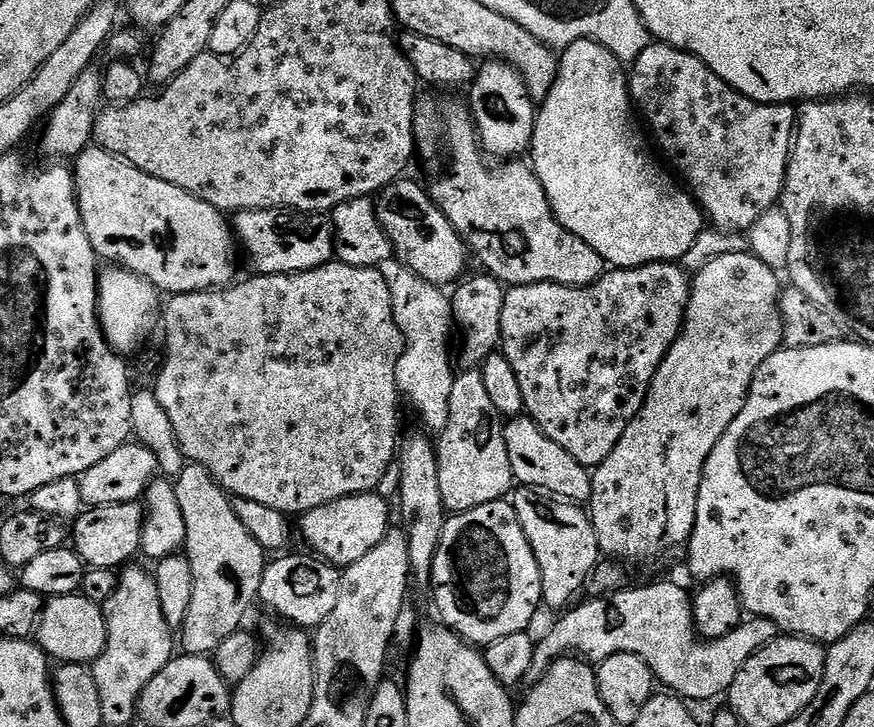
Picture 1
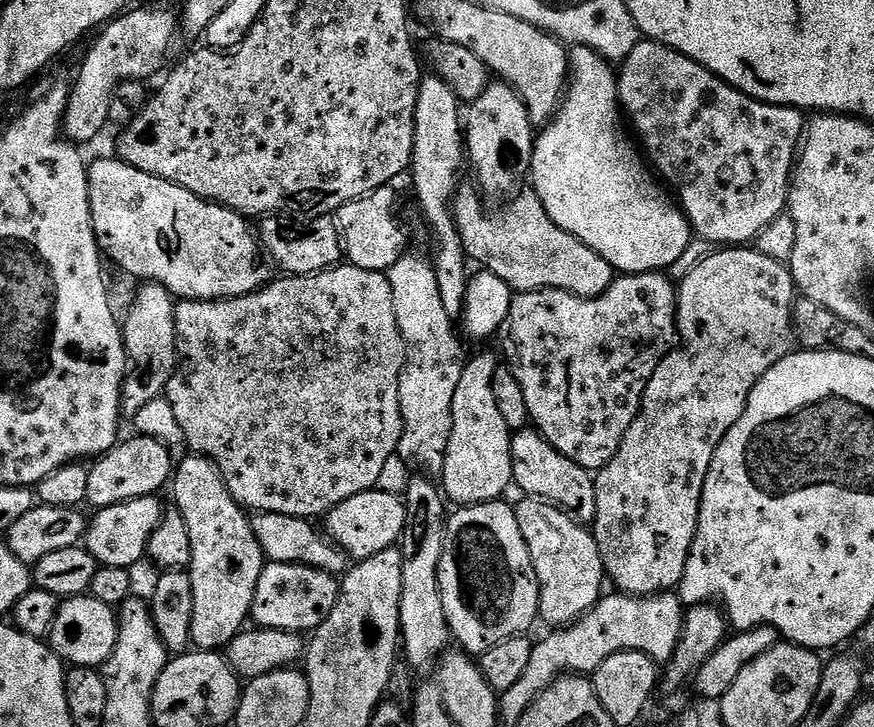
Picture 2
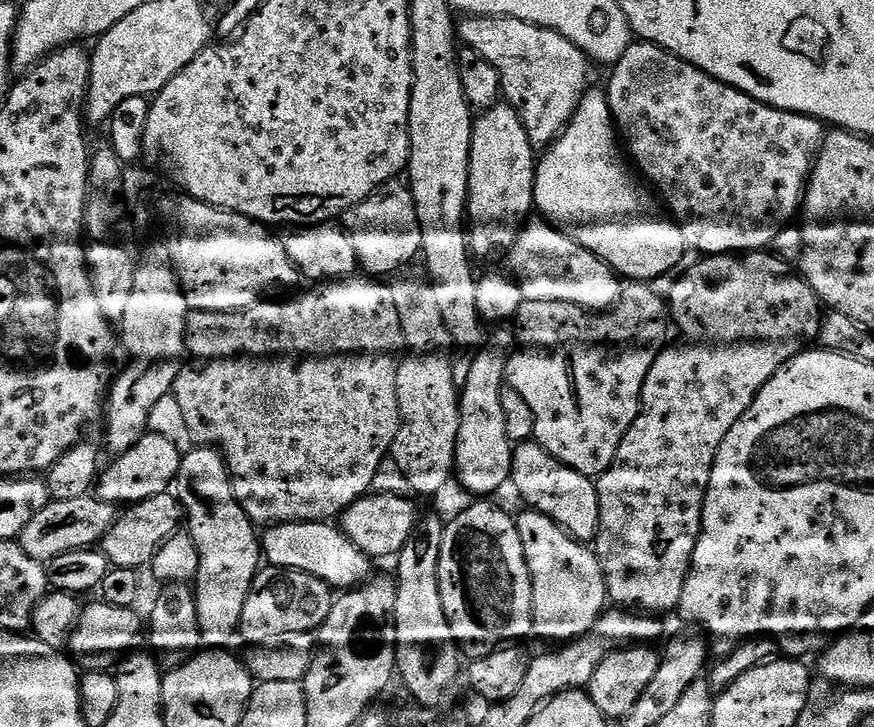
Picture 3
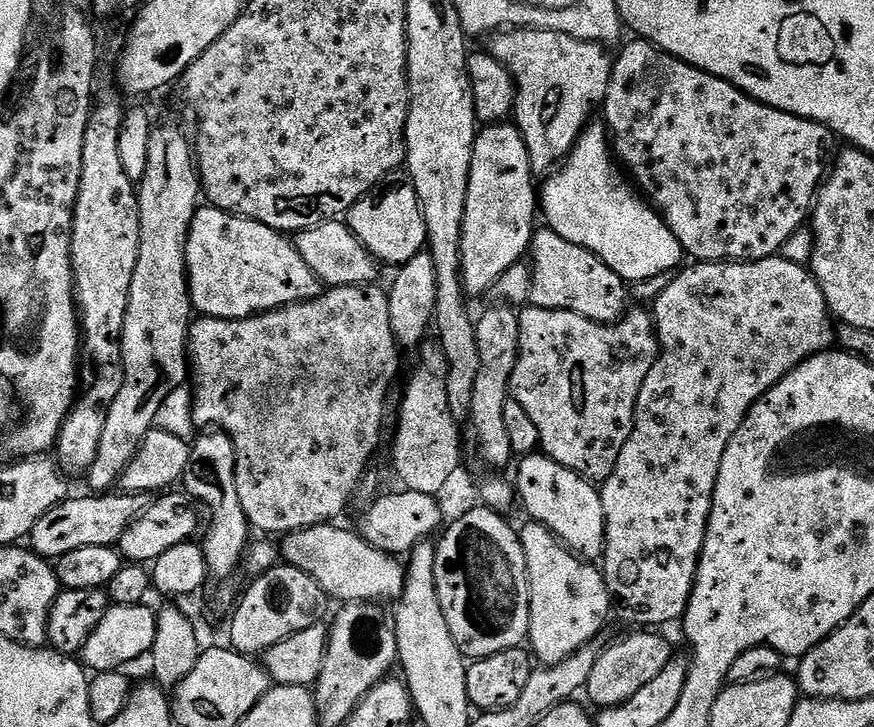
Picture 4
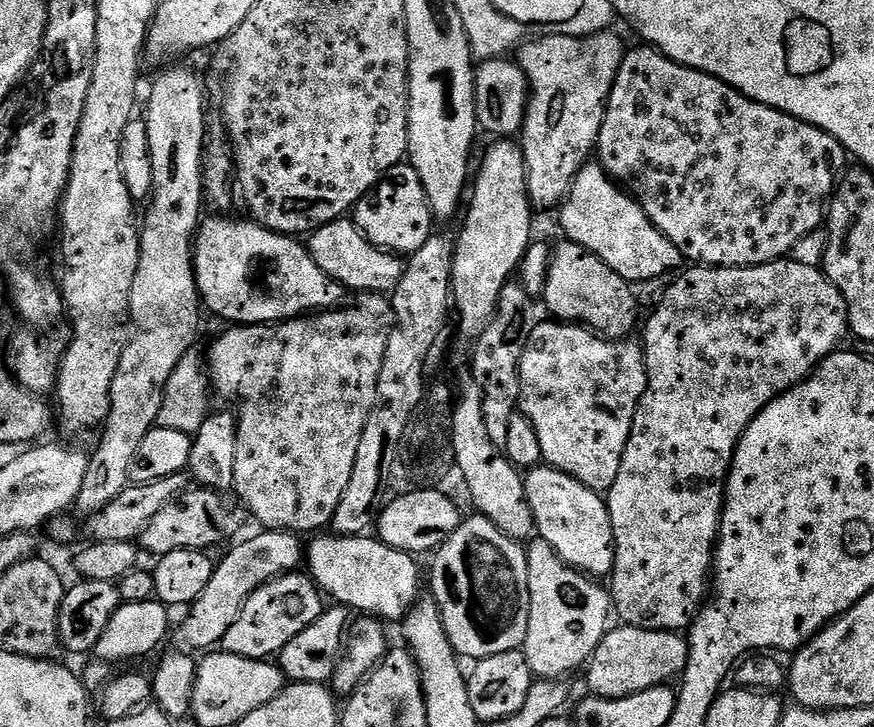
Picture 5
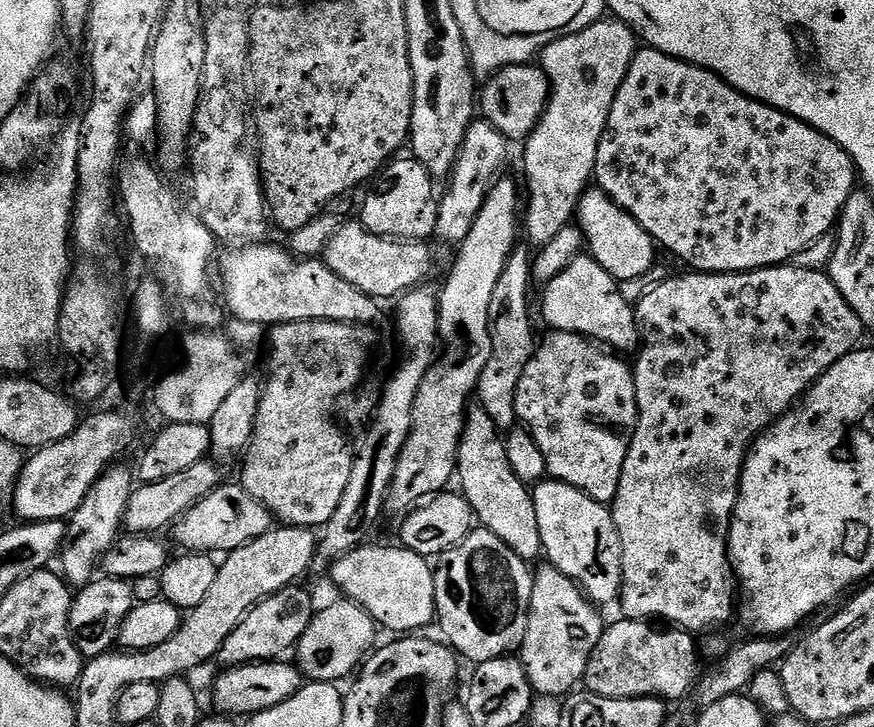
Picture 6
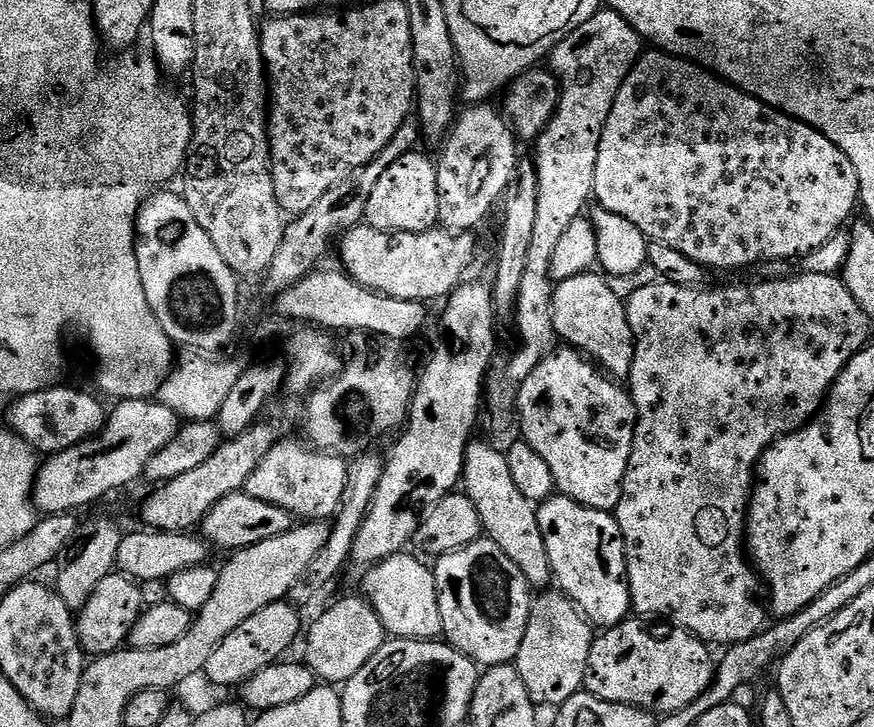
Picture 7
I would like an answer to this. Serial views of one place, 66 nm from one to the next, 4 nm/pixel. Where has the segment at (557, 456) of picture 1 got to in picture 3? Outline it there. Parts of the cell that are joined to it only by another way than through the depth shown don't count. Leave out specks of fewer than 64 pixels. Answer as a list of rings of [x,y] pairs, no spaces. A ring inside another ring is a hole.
[[[525,442],[513,447],[512,450],[512,475],[510,477],[511,487],[516,487],[516,492],[525,500],[527,507],[534,512],[546,514],[546,518],[554,518],[562,530],[581,542],[592,542],[596,539],[596,531],[600,525],[600,511],[598,510],[598,494],[593,477],[583,476],[578,470],[558,462],[545,448],[541,448],[535,442]]]

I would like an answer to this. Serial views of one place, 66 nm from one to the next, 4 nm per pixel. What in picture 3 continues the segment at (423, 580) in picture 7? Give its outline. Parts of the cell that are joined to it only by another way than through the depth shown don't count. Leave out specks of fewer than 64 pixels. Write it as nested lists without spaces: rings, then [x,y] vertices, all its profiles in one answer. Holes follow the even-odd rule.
[[[311,520],[265,527],[260,536],[260,547],[263,559],[271,567],[305,572],[326,582],[333,590],[351,590],[363,584],[374,572],[370,557],[346,538],[343,528],[332,522]]]

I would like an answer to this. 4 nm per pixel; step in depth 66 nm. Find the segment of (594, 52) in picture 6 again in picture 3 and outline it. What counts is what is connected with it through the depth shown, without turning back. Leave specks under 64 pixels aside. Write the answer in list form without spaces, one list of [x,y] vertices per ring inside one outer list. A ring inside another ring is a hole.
[[[468,16],[459,21],[458,36],[467,47],[486,58],[494,70],[498,70],[503,99],[516,111],[518,118],[522,118],[522,126],[526,126],[533,149],[543,150],[553,144],[568,127],[570,118],[574,118],[574,110],[578,110],[584,93],[590,87],[588,79],[592,76],[594,64],[588,55],[553,28],[543,28],[509,16]]]

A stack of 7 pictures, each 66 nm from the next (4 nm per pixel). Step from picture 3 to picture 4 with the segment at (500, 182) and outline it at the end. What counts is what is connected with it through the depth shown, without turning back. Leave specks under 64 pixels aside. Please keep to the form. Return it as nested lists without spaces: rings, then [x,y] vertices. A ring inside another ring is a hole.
[[[501,122],[481,127],[472,147],[470,178],[466,190],[466,214],[462,218],[462,238],[460,239],[460,274],[464,278],[464,290],[469,297],[491,293],[498,278],[510,270],[510,266],[521,263],[529,255],[532,238],[537,231],[538,188],[532,185],[534,173],[530,166],[530,154],[526,142],[516,129],[515,123]]]

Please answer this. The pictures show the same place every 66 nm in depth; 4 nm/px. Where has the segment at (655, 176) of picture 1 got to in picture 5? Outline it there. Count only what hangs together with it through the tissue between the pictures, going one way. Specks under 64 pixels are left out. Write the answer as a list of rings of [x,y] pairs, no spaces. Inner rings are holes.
[[[598,162],[585,164],[577,174],[558,215],[560,228],[568,235],[565,237],[606,262],[606,266],[610,266],[610,270],[617,272],[623,280],[633,282],[657,278],[660,274],[676,272],[685,263],[674,242],[656,229],[640,203],[607,176]]]

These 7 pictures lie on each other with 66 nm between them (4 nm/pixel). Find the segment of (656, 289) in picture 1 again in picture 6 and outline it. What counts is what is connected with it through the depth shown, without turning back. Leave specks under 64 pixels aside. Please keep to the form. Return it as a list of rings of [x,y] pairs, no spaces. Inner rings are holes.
[[[555,330],[547,334],[549,336],[545,340],[543,337],[539,341],[536,355],[528,363],[526,370],[522,370],[522,378],[516,391],[517,421],[526,426],[527,431],[538,442],[538,450],[542,450],[542,458],[546,458],[548,476],[551,479],[561,480],[582,490],[600,504],[611,505],[618,494],[622,466],[636,432],[636,373],[633,365],[624,361],[627,359],[605,350],[587,336]]]

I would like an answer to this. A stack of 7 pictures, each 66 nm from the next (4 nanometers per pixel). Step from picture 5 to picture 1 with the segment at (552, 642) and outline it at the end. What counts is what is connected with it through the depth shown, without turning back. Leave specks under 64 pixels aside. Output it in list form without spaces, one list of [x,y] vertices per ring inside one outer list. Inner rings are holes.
[[[517,487],[511,493],[510,503],[518,514],[518,522],[534,550],[534,558],[538,562],[538,570],[542,574],[543,603],[547,607],[549,604],[552,608],[560,608],[559,610],[567,609],[577,599],[575,596],[579,592],[585,591],[590,574],[602,560],[591,515],[581,505],[574,504],[570,500],[562,500],[558,496],[552,496],[549,492],[542,492],[539,488]]]

